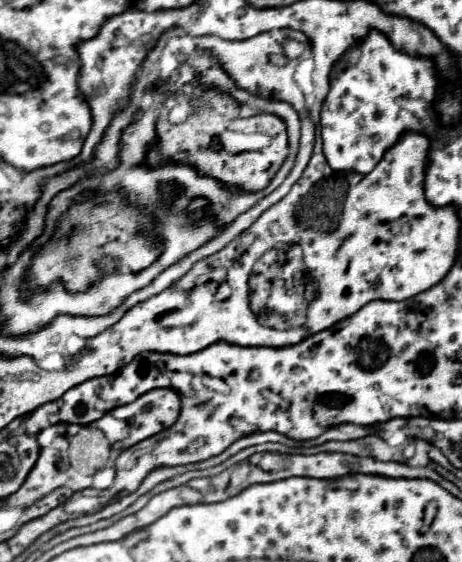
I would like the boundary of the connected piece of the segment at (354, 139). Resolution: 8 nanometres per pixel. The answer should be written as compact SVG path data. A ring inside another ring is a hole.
M371 29L363 41L343 53L343 57L333 65L329 85L331 89L321 109L323 153L333 171L369 173L383 159L385 149L391 149L403 133L409 129L425 131L419 117L405 107L399 107L397 101L433 101L439 77L431 57L413 57L397 51L381 31Z

